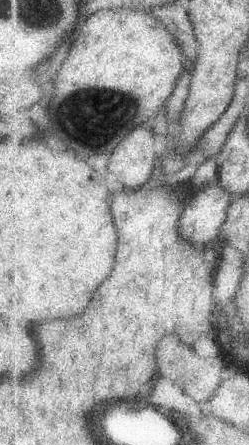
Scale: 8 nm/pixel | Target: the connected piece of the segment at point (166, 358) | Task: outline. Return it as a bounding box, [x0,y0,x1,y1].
[159,334,227,402]

